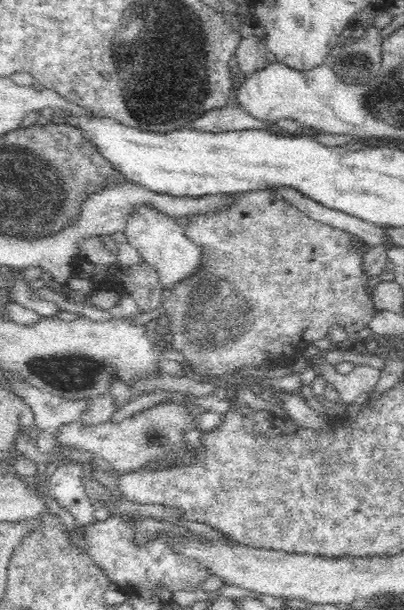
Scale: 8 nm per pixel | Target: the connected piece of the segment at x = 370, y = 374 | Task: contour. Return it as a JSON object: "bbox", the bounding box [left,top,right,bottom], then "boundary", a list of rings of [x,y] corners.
{"bbox":[322,363,380,404],"boundary":[[[328,363],[324,367],[322,377],[336,388],[344,403],[351,404],[362,393],[372,392],[376,388],[380,370],[370,365],[358,365],[350,373],[342,374],[335,370],[335,366]]]}

